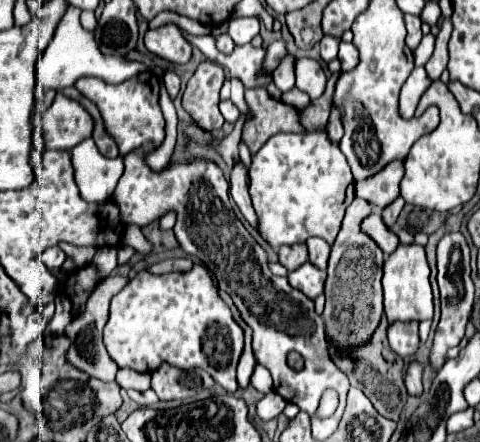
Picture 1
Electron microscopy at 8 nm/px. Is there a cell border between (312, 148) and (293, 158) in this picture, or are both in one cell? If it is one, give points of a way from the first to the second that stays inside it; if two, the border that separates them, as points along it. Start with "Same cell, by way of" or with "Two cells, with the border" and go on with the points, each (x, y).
Same cell, by way of (302, 150)

